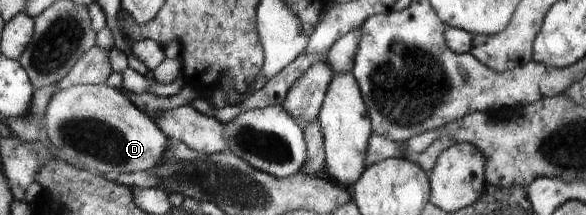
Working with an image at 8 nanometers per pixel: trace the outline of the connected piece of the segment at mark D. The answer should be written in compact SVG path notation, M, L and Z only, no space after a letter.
M108 83L60 88L48 107L49 142L74 166L117 182L121 174L156 168L169 149L169 136L122 90Z

